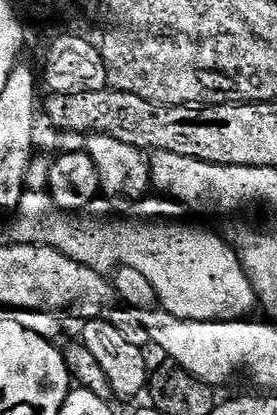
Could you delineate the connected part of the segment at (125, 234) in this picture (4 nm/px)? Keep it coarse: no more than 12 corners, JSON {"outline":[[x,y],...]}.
{"outline":[[21,196],[16,240],[106,275],[135,267],[175,319],[236,321],[258,308],[228,240],[177,221],[173,199],[141,221],[53,213]]}

